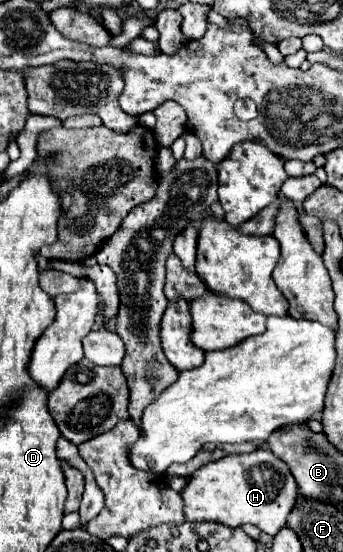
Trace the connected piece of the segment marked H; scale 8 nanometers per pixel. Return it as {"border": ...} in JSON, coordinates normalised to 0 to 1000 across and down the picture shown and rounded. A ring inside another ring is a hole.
{"border":[[[770,812],[729,822],[671,822],[589,844],[560,859],[548,880],[531,888],[536,931],[548,946],[606,942],[647,946],[676,957],[694,957],[700,949],[741,949],[787,971],[834,953],[840,931],[863,917],[869,899],[869,877],[840,841]]]}

